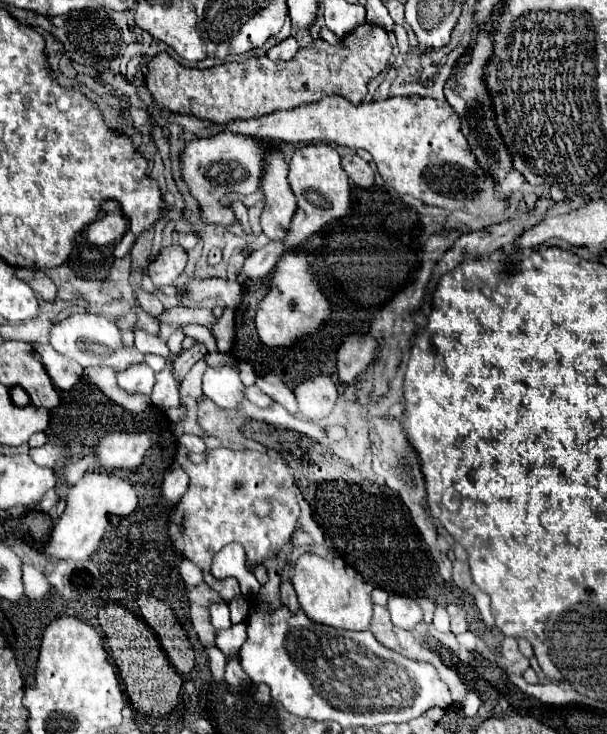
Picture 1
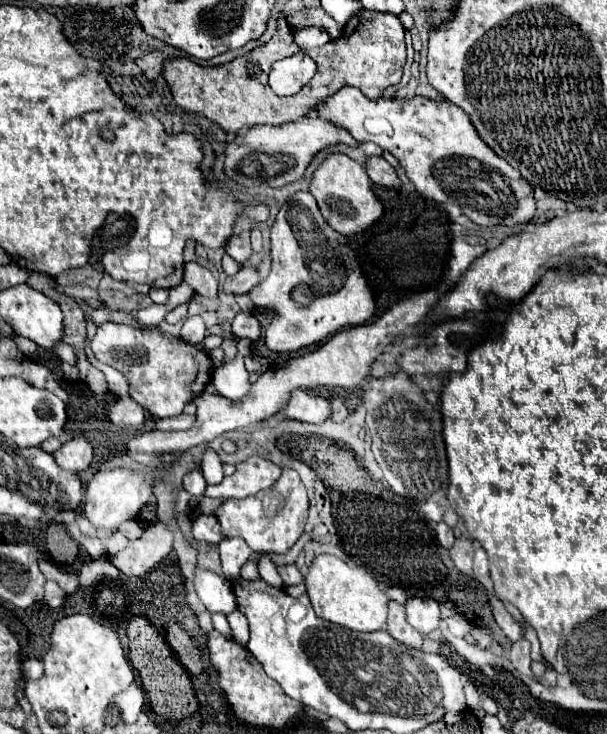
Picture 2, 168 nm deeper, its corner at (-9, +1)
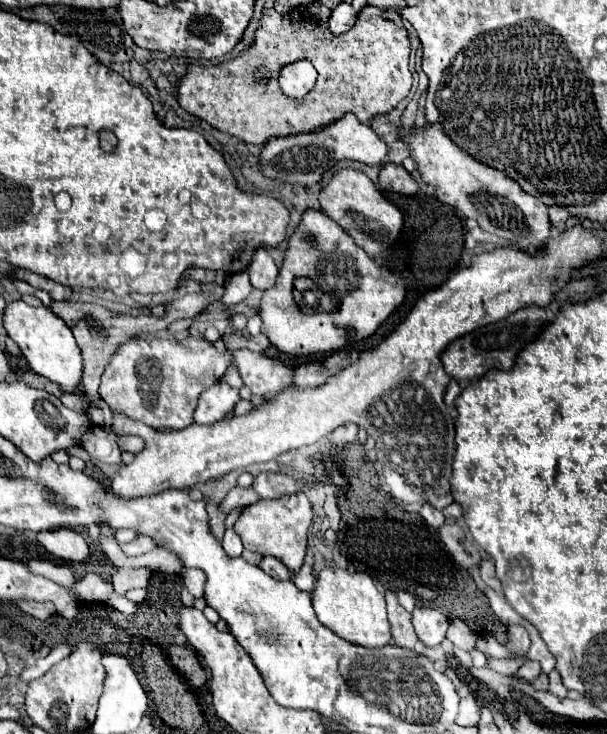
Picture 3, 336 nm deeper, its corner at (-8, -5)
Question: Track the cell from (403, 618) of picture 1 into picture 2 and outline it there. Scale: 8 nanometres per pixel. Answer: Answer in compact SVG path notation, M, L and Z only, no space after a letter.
M409 598L407 604L407 620L421 634L435 632L441 626L439 602L433 598Z

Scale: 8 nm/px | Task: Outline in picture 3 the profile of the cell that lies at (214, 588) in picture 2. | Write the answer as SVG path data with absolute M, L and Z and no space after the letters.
M184 568L182 570L183 584L194 598L204 598L202 592L206 588L206 574L200 568Z

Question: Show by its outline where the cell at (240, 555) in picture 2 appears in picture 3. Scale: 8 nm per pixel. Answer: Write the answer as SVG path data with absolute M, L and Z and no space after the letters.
M228 528L226 530L226 534L224 534L224 540L222 540L222 548L224 548L224 552L230 556L230 558L238 558L240 554L242 554L242 542L240 542L240 538L236 536L236 532L232 530L232 528Z

